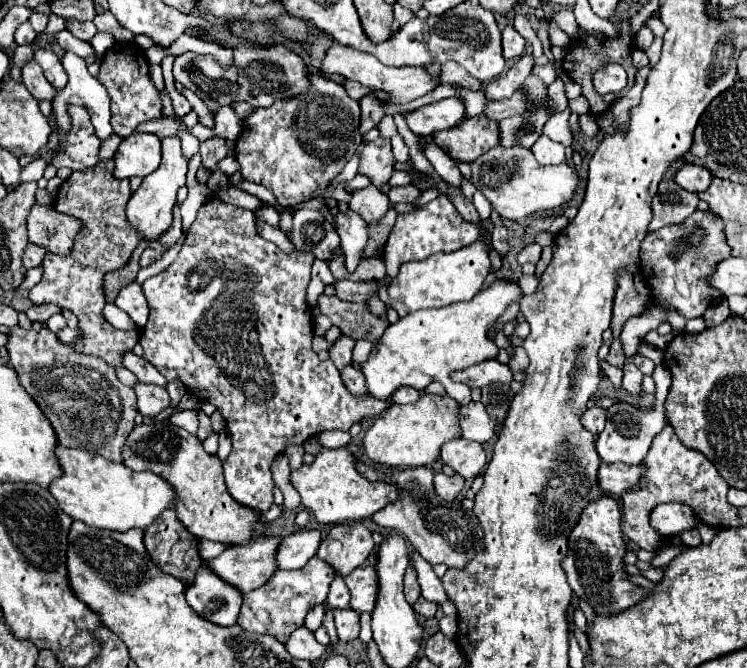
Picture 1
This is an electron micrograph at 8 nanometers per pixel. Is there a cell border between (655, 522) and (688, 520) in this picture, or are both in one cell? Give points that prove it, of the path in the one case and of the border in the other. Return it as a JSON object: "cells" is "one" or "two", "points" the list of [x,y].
{"cells":"one","points":[[672,520]]}

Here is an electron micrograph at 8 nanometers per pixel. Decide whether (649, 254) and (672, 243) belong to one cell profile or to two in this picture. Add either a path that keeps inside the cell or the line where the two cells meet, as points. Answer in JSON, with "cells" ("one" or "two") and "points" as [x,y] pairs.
{"cells":"one","points":[[661,251]]}

